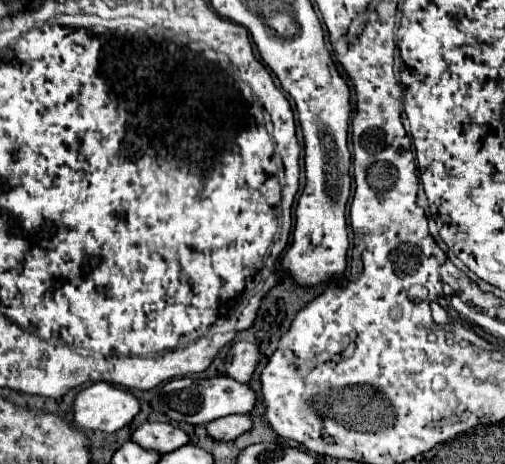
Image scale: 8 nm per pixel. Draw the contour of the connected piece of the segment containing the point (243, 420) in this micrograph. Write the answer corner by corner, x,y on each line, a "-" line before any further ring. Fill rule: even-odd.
227,415
227,417
221,417
217,421
211,421
205,427
213,439
233,441
239,435
253,429
253,419
249,415

